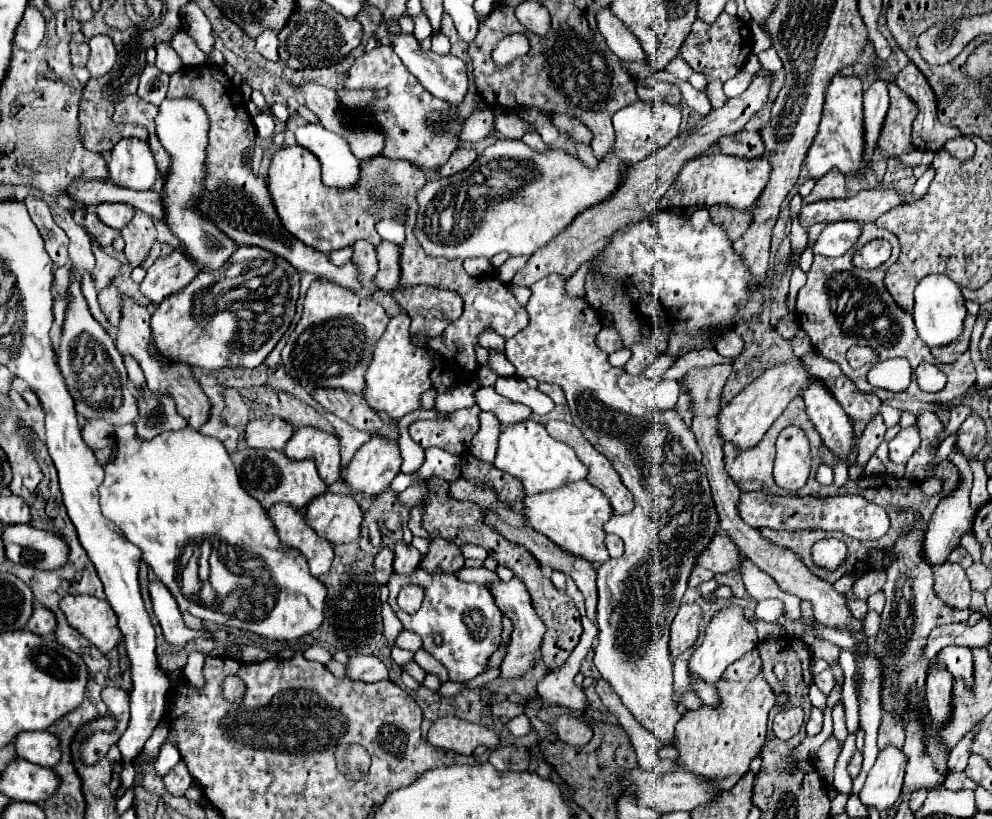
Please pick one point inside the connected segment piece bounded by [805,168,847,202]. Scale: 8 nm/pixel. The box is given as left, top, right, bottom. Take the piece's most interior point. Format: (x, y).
(832, 185)

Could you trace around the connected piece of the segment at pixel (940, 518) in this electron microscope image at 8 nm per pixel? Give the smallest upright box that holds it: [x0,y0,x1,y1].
[925,450,975,564]

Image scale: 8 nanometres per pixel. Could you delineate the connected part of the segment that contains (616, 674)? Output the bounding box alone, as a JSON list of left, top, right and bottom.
[505,276,719,746]

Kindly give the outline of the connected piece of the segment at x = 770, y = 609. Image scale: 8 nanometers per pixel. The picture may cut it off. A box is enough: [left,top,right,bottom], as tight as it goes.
[755,598,785,622]

